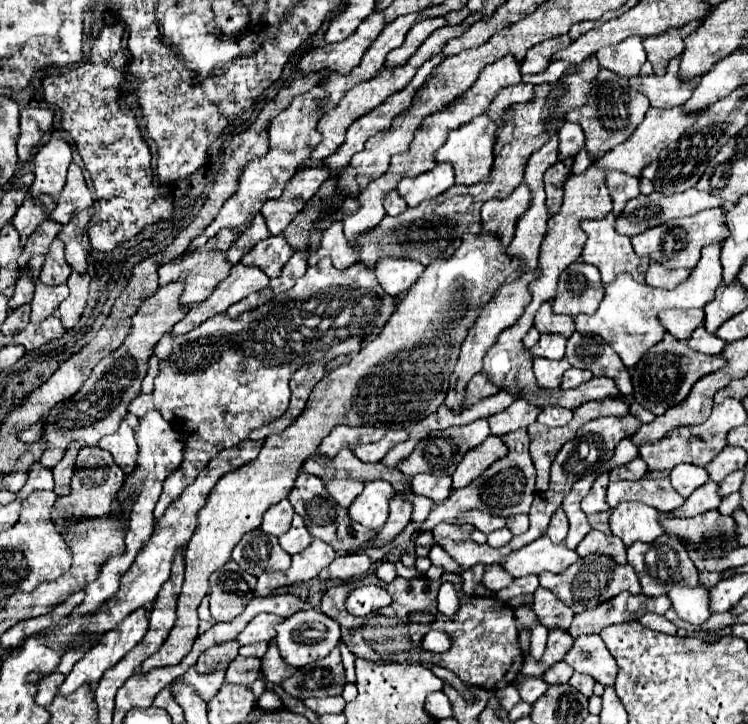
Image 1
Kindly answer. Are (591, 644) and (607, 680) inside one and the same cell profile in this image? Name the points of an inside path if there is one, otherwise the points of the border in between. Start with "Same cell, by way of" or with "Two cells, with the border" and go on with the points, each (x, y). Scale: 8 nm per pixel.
Same cell, by way of (600, 650), (605, 679)

